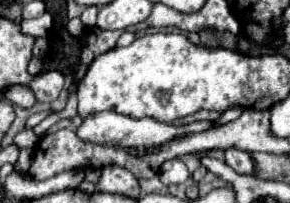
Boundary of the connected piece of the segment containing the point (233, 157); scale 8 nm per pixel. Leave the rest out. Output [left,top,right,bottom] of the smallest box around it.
[225,147,253,175]

